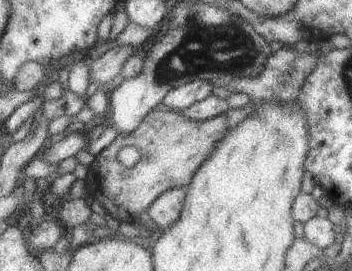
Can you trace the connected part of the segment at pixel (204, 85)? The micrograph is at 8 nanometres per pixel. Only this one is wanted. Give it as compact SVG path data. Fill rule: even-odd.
M197 80L175 88L164 101L164 107L182 112L197 102L203 101L215 93L215 83L211 80Z

